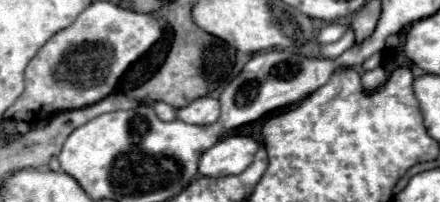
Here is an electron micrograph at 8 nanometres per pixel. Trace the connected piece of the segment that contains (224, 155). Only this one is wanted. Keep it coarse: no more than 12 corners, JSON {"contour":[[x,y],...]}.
{"contour":[[228,135],[198,163],[206,177],[242,173],[260,147],[246,135]]}

